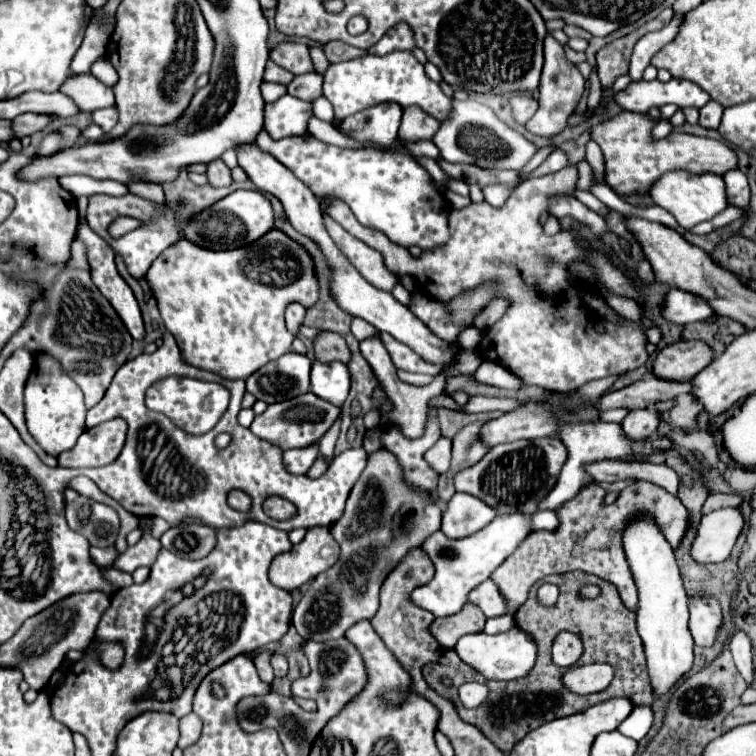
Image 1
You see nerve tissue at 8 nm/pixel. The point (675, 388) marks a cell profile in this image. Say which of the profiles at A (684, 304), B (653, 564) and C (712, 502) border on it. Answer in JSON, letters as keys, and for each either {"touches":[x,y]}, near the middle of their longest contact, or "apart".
{"A":"apart","B":"apart","C":"apart"}

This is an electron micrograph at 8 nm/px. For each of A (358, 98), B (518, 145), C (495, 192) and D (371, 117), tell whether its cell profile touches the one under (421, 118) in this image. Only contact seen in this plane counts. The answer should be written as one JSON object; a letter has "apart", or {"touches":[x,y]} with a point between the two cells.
{"A":{"touches":[423,110]},"B":{"touches":[436,130]},"C":"apart","D":{"touches":[400,123]}}

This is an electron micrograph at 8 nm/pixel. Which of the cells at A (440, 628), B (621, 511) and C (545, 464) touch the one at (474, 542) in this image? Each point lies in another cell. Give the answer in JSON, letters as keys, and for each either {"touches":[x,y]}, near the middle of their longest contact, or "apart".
{"A":{"touches":[453,613]},"B":{"touches":[510,555]},"C":{"touches":[516,512]}}

